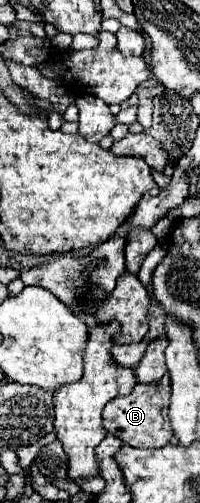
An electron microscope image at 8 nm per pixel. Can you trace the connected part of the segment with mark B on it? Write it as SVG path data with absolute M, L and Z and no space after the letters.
M165 374L159 382L151 384L137 384L129 396L119 396L107 404L103 410L103 426L109 434L119 436L125 444L135 448L163 448L169 444L173 430L167 420L169 410L169 396L171 396L171 382L169 374Z

